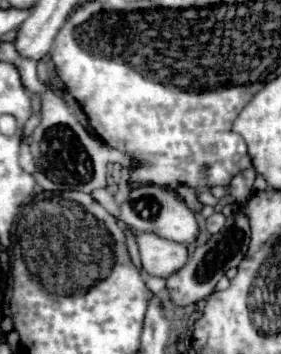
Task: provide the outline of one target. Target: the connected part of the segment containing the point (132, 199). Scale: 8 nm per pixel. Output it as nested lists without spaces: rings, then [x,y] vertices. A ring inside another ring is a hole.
[[[144,185],[130,189],[128,199],[120,205],[120,219],[132,229],[132,233],[152,231],[164,239],[172,239],[178,243],[192,243],[198,235],[198,223],[194,213],[186,207],[182,199],[178,199],[172,189],[160,185]]]

